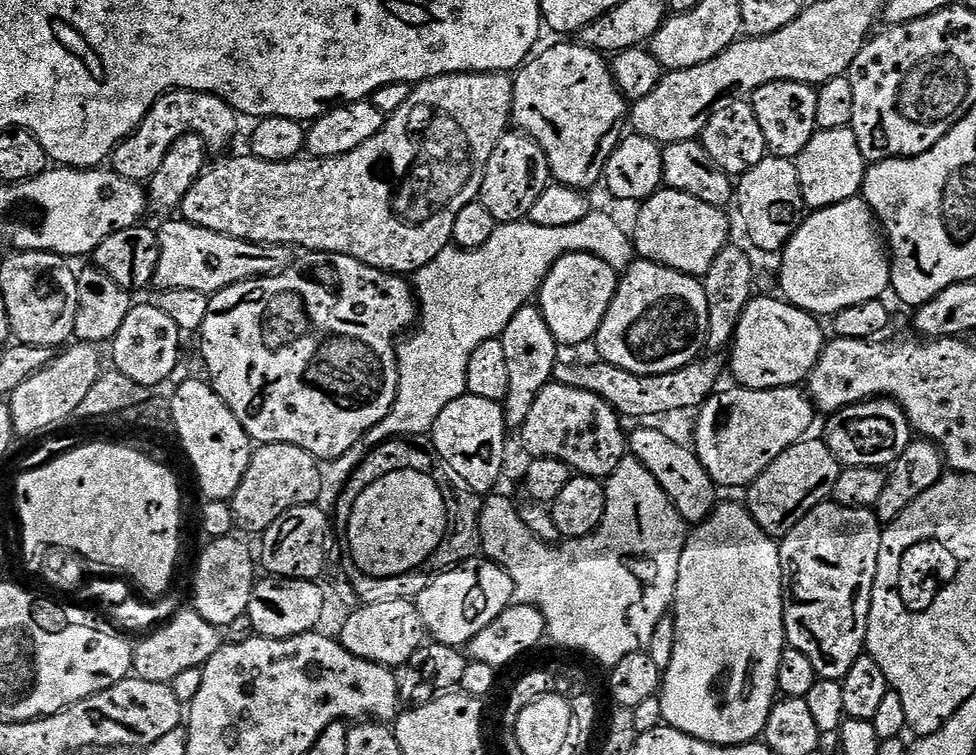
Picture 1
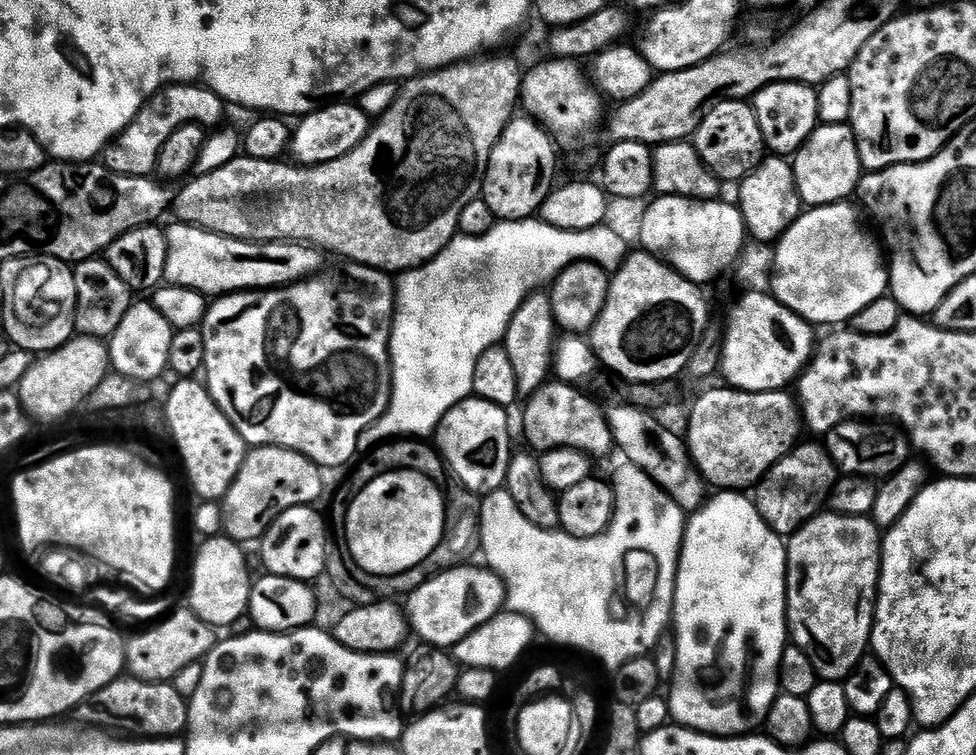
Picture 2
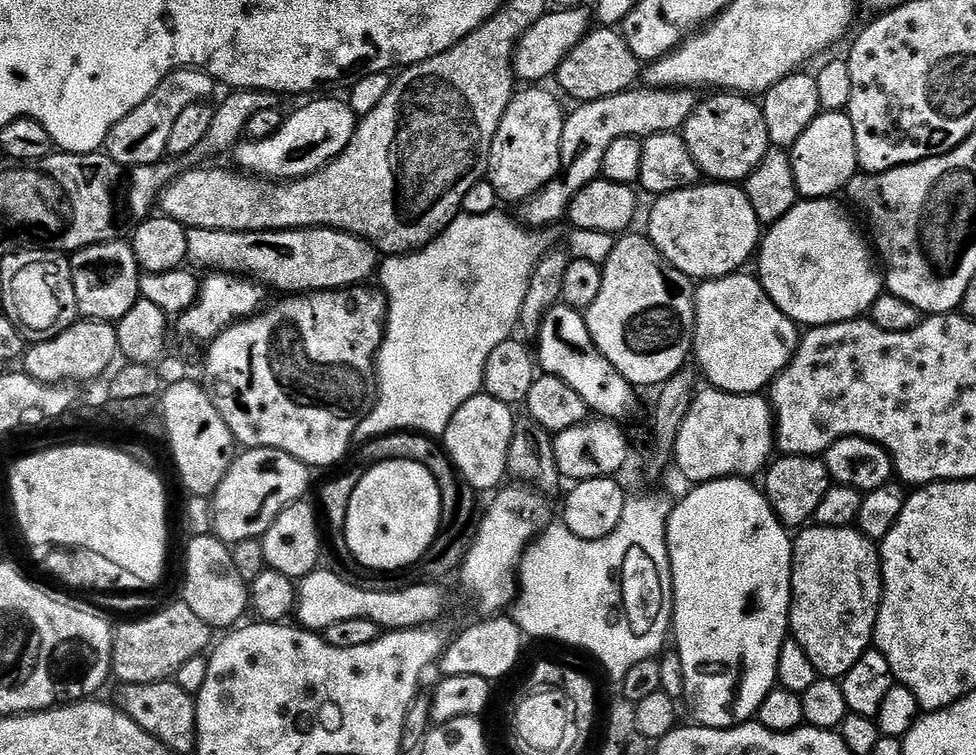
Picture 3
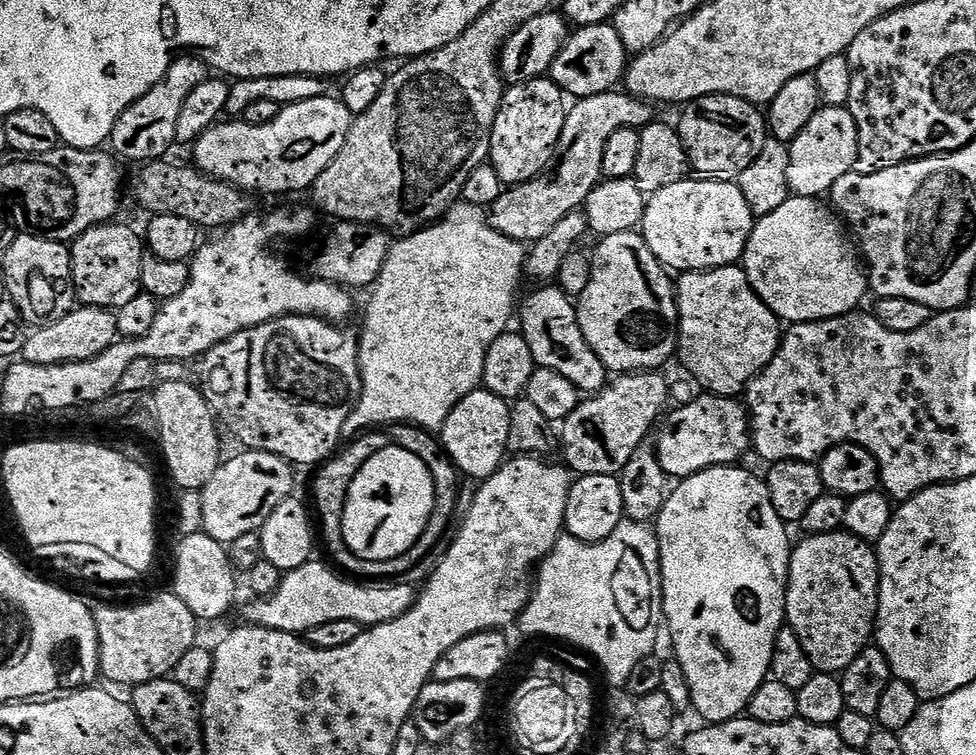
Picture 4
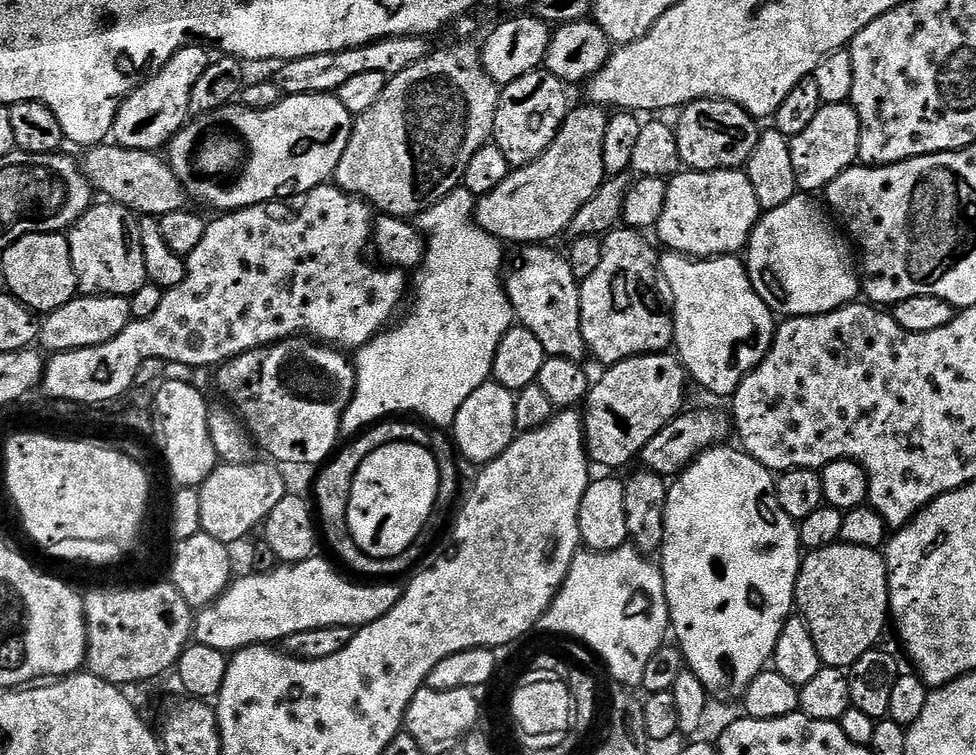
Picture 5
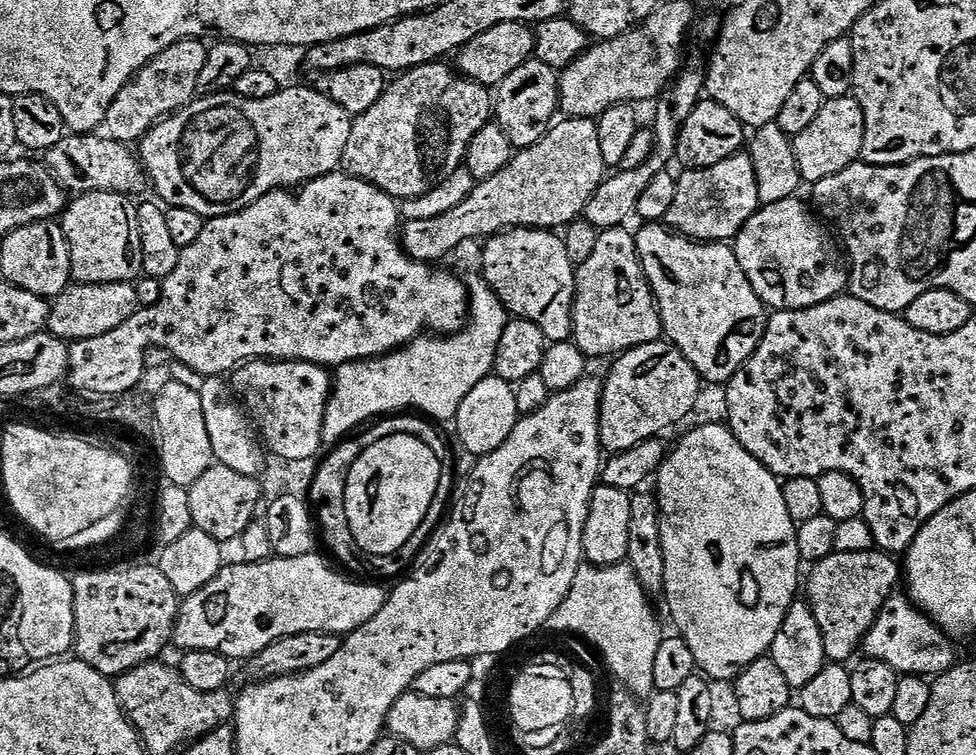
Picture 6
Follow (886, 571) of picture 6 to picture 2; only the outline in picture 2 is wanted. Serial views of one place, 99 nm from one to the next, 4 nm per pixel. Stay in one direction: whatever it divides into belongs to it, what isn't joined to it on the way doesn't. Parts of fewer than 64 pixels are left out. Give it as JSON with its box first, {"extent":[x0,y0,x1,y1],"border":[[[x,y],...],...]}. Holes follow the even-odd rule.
{"extent":[788,511,882,682],"border":[[[821,511],[792,533],[788,549],[788,634],[791,643],[801,648],[814,662],[821,681],[843,682],[870,648],[872,624],[876,621],[876,598],[880,591],[882,532],[866,516],[843,516]]]}

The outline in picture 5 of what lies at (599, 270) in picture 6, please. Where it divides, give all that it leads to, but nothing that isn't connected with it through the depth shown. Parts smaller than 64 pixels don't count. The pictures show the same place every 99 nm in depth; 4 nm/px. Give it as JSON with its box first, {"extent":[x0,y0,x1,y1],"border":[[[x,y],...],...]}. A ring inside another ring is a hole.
{"extent":[580,226,673,366],"border":[[[627,226],[617,227],[603,237],[600,257],[590,278],[580,284],[580,329],[589,353],[592,352],[604,363],[611,366],[631,356],[645,356],[651,352],[668,352],[673,347],[672,318],[667,311],[660,309],[656,297],[658,268],[654,256],[648,253],[648,244],[639,231]]]}

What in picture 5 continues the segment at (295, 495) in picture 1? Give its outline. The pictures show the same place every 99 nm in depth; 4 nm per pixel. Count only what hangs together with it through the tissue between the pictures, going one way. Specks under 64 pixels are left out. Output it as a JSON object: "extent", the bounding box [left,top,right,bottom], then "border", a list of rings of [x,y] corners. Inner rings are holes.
{"extent":[199,463,286,546],"border":[[[221,463],[199,485],[200,494],[200,527],[207,536],[213,536],[218,542],[229,546],[235,540],[248,536],[259,529],[268,519],[270,510],[286,494],[284,476],[275,463],[259,464],[226,464]]]}

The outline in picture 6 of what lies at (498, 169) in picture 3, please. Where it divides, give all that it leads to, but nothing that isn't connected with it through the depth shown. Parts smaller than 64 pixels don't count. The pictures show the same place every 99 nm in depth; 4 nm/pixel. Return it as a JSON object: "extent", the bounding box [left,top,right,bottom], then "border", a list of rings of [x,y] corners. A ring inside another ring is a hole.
{"extent":[494,58,560,149],"border":[[[535,58],[526,61],[518,70],[514,70],[494,88],[494,120],[500,125],[500,129],[506,134],[508,141],[512,143],[513,149],[529,148],[534,146],[547,134],[558,116],[558,105],[560,102],[560,85],[558,83],[558,72]]]}

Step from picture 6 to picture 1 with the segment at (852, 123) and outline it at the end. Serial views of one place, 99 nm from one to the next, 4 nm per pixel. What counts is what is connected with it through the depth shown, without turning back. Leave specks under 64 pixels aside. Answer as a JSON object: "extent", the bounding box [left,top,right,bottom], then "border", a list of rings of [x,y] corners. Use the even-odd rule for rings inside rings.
{"extent":[794,127,866,209],"border":[[[851,127],[818,130],[795,157],[794,163],[802,186],[802,198],[809,209],[829,208],[861,195],[866,161]]]}

